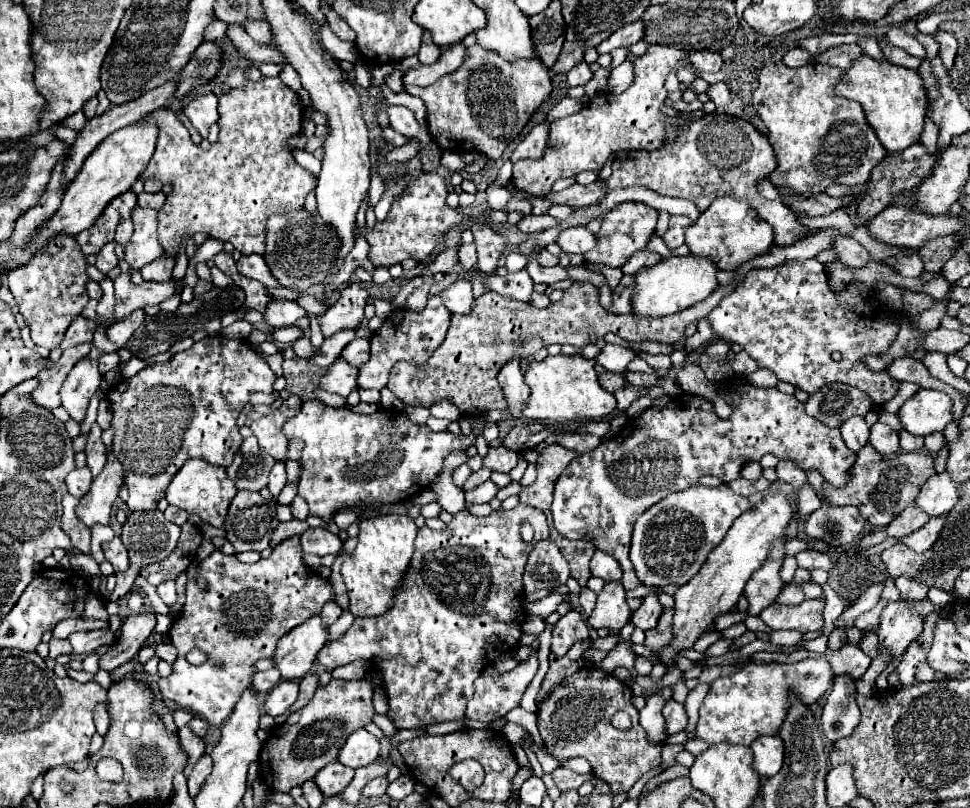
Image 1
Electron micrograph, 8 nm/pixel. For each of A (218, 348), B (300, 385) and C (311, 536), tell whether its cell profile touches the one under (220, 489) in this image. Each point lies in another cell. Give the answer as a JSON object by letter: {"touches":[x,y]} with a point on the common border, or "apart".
{"A":{"touches":[183,464]},"B":"apart","C":"apart"}

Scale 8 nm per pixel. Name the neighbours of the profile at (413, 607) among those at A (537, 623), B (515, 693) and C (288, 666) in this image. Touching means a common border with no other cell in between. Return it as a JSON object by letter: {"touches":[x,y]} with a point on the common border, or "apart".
{"A":{"touches":[521,624]},"B":{"touches":[472,694]},"C":{"touches":[319,651]}}

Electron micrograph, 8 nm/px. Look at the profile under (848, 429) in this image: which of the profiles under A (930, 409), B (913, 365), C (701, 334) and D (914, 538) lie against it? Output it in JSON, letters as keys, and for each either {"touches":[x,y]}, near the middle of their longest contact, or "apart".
{"A":"apart","B":"apart","C":"apart","D":"apart"}

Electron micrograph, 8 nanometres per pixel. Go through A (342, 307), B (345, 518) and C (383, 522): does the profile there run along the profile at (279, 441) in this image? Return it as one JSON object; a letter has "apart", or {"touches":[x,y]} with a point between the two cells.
{"A":"apart","B":"apart","C":"apart"}

